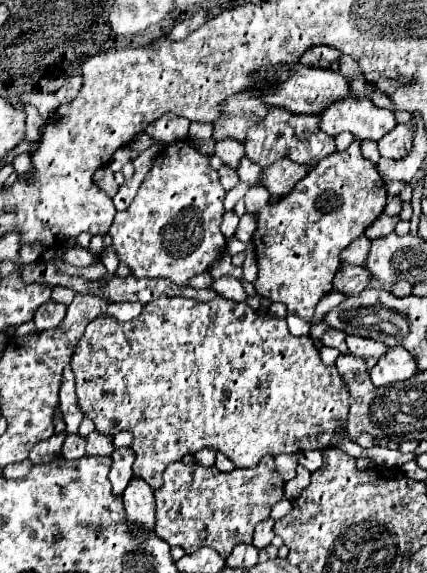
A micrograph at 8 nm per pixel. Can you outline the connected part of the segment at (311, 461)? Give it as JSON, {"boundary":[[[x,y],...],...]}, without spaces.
{"boundary":[[[304,450],[298,456],[300,456],[300,464],[304,468],[308,468],[310,472],[314,472],[322,466],[322,452],[320,450]]]}

